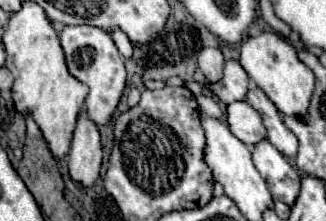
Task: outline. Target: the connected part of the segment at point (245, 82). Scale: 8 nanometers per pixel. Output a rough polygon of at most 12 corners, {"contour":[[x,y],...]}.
{"contour":[[237,61],[207,87],[225,105],[245,101],[249,77]]}

